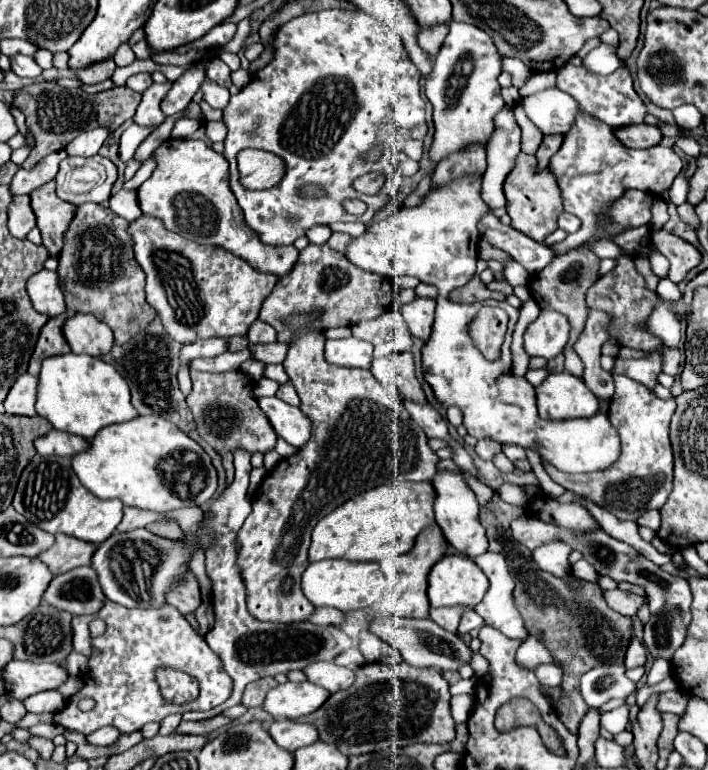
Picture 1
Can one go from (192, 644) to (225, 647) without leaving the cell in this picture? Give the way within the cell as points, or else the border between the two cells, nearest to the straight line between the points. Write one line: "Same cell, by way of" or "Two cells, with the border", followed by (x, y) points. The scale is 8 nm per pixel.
Two cells, with the border (224, 702), (230, 698), (233, 691), (233, 681), (223, 668), (222, 660), (218, 657), (218, 654), (208, 647), (204, 638)

